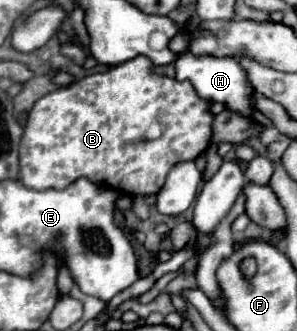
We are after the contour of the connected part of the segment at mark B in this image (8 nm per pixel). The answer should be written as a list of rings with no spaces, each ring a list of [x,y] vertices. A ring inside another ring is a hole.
[[[135,57],[105,73],[93,73],[69,87],[61,87],[33,105],[19,147],[19,177],[29,189],[65,189],[79,177],[87,177],[89,181],[105,183],[101,187],[117,189],[123,195],[151,195],[163,187],[165,177],[175,163],[193,161],[209,147],[211,121],[213,113],[209,111],[209,101],[201,99],[189,81],[179,83],[177,79],[153,75],[151,59]],[[153,123],[159,123],[161,135],[157,139],[145,139],[145,133]]]

